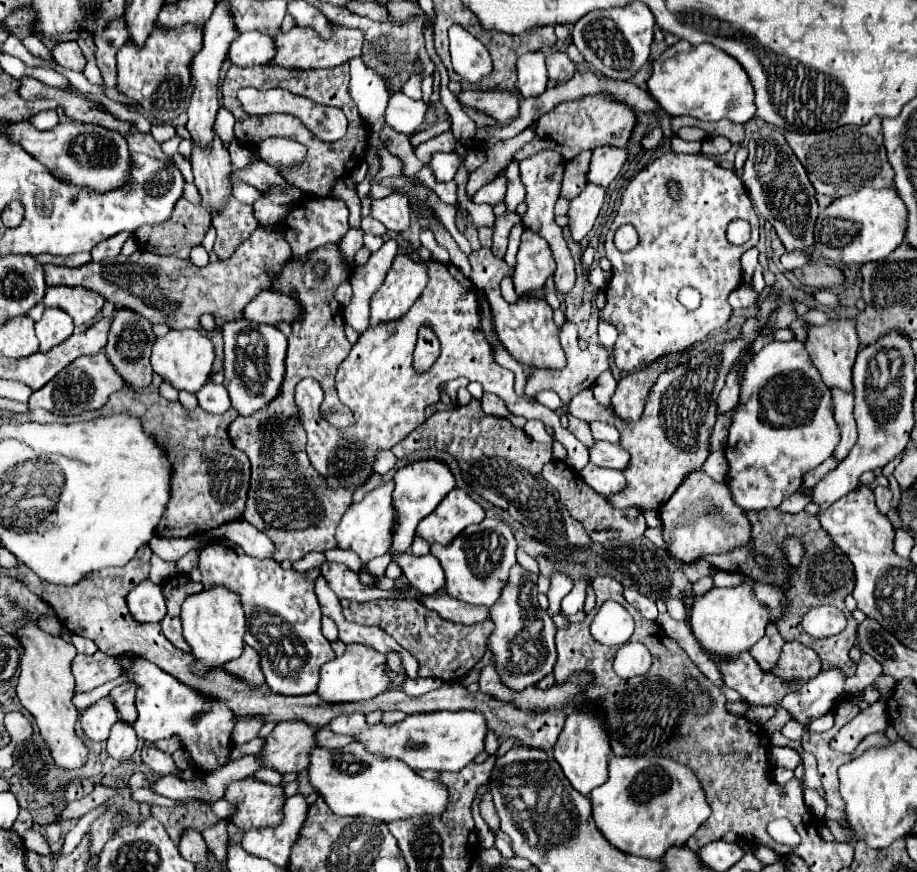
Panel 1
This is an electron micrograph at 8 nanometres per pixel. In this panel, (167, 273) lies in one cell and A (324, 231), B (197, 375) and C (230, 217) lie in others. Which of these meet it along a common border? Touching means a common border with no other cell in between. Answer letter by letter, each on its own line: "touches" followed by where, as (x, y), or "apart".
A: touches (286, 242)
B: touches (185, 328)
C: touches (239, 244)

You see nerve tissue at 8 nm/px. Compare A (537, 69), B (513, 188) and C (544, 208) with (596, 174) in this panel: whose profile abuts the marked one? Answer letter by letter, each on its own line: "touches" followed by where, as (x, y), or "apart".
A: apart
B: apart
C: apart

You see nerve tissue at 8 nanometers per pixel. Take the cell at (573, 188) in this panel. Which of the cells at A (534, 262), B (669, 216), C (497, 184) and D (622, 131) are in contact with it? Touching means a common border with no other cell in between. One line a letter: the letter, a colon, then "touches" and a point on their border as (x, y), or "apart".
A: apart
B: apart
C: apart
D: touches (579, 154)

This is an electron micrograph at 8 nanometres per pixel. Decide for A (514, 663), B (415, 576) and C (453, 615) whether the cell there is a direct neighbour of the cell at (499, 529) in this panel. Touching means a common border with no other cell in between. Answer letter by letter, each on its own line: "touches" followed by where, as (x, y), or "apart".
A: touches (503, 586)
B: touches (440, 566)
C: touches (467, 602)

